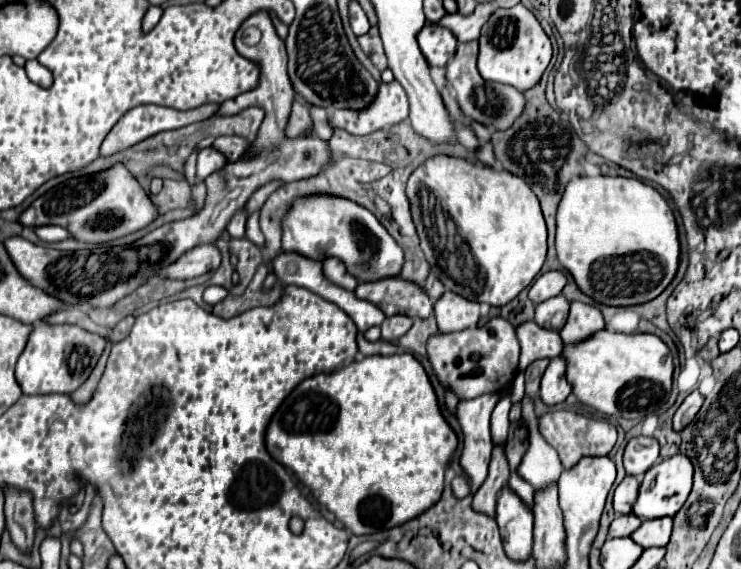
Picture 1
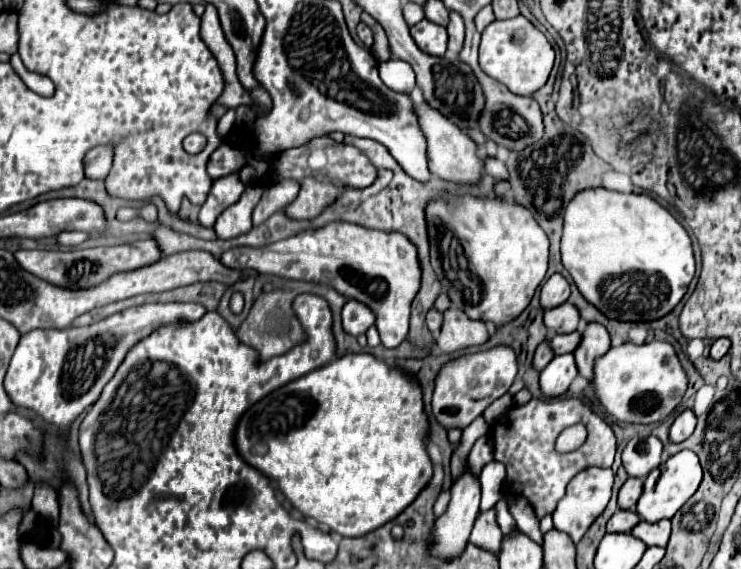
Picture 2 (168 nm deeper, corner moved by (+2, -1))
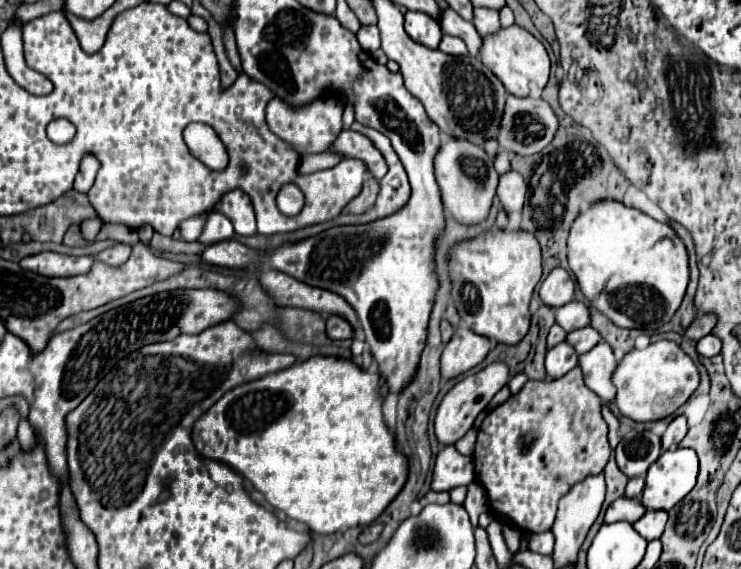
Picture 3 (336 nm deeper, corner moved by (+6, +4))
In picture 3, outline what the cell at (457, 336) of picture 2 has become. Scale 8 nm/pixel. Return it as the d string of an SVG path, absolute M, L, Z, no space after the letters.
M458 327L442 351L442 377L452 379L476 367L490 351L490 339L468 327Z

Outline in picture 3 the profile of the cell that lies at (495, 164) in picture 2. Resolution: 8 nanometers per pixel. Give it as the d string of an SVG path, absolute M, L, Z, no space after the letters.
M506 171L500 175L498 179L498 197L502 207L506 209L506 213L512 211L522 211L524 205L524 197L526 197L526 183L522 179L520 173L516 171Z

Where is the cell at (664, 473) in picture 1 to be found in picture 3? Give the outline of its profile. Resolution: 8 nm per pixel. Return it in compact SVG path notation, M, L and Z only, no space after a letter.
M694 449L664 451L646 475L646 487L642 493L642 505L646 509L670 511L672 505L682 501L698 477L698 457Z

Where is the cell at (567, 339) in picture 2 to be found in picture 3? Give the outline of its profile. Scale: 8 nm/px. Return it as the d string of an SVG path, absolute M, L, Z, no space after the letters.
M582 327L582 329L570 331L570 333L566 335L566 343L572 345L578 355L586 353L588 349L592 349L600 339L602 339L600 333L598 333L596 329L592 329L592 327Z

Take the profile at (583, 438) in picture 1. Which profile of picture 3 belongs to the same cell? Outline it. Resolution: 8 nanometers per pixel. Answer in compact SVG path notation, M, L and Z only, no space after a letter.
M574 367L570 373L554 381L528 381L520 393L492 409L478 429L474 451L476 481L486 491L490 511L496 517L510 519L520 531L548 531L556 517L558 499L570 489L570 485L604 471L610 459L612 449L608 443L608 425L602 421L600 407L602 399L584 385L582 371Z

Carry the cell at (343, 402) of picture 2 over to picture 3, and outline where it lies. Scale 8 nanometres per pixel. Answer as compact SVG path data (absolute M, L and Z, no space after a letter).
M314 355L304 363L228 391L196 421L192 439L200 455L230 465L252 481L272 507L306 523L314 533L370 525L400 493L408 477L408 459L400 457L396 437L384 421L384 399L378 395L378 385L380 375L364 371L352 359Z

